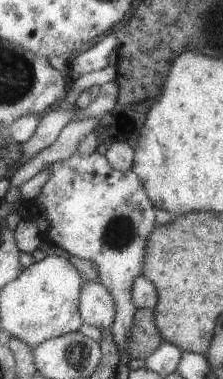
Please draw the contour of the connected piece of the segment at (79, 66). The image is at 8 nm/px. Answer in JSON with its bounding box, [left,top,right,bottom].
[71,31,120,75]

